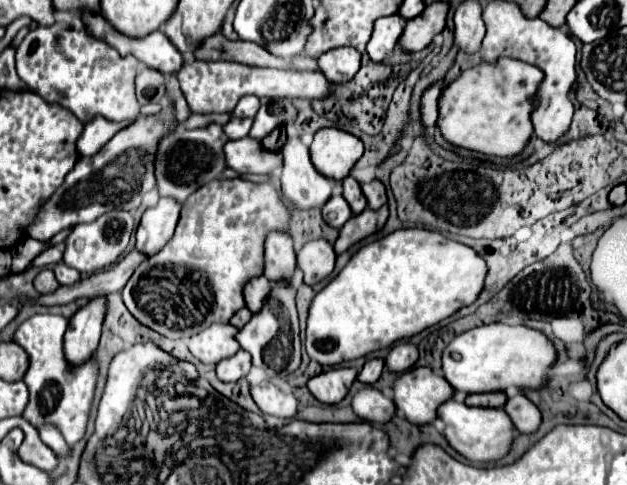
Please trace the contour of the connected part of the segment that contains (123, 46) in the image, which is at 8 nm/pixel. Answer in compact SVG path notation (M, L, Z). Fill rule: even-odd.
M83 16L83 20L89 24L89 32L93 32L93 36L109 42L113 48L117 48L117 52L121 56L133 54L139 62L147 64L149 68L159 70L165 76L177 74L183 66L181 52L159 30L155 30L143 38L131 38L131 36L125 36L119 30L115 30L101 16Z

